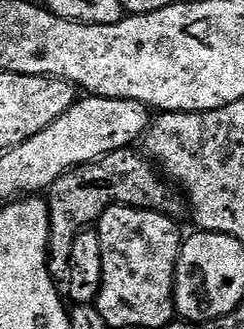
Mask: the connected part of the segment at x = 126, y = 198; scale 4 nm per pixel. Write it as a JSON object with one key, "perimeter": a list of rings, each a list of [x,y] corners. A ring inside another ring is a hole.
{"perimeter":[[[128,148],[109,153],[96,163],[81,165],[78,169],[60,175],[56,183],[50,186],[48,190],[50,234],[46,258],[50,276],[55,282],[65,283],[68,279],[72,263],[72,243],[76,243],[76,235],[97,223],[108,206],[116,204],[130,205],[133,209],[169,210],[171,186],[167,178],[160,175],[155,162],[149,157],[141,152],[138,152],[139,154],[134,152],[133,148]],[[110,169],[114,169],[114,181],[110,178]]]}

